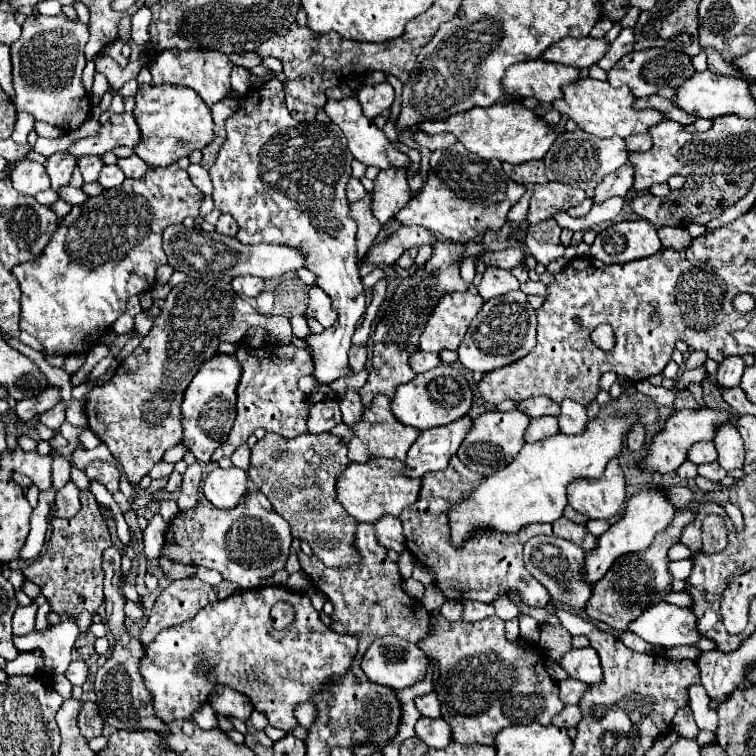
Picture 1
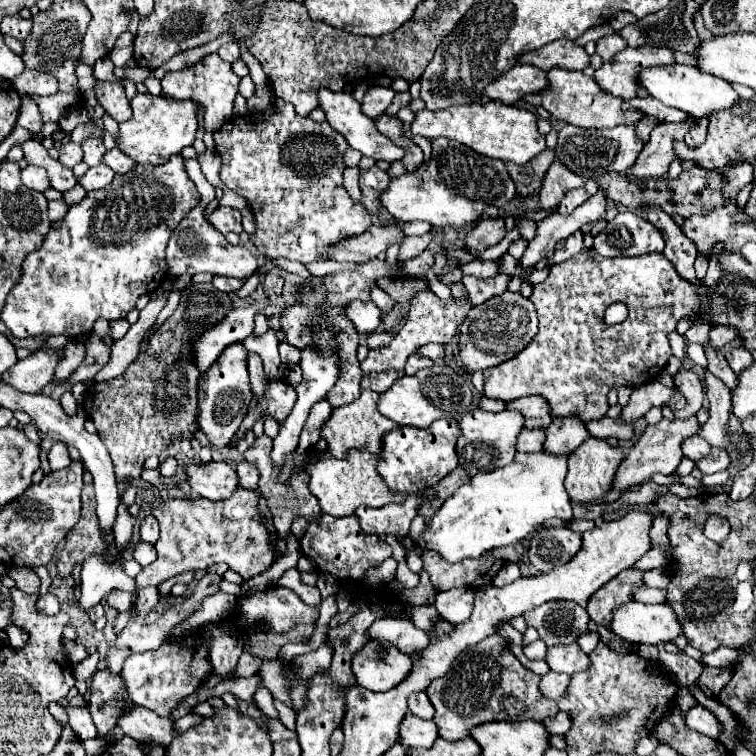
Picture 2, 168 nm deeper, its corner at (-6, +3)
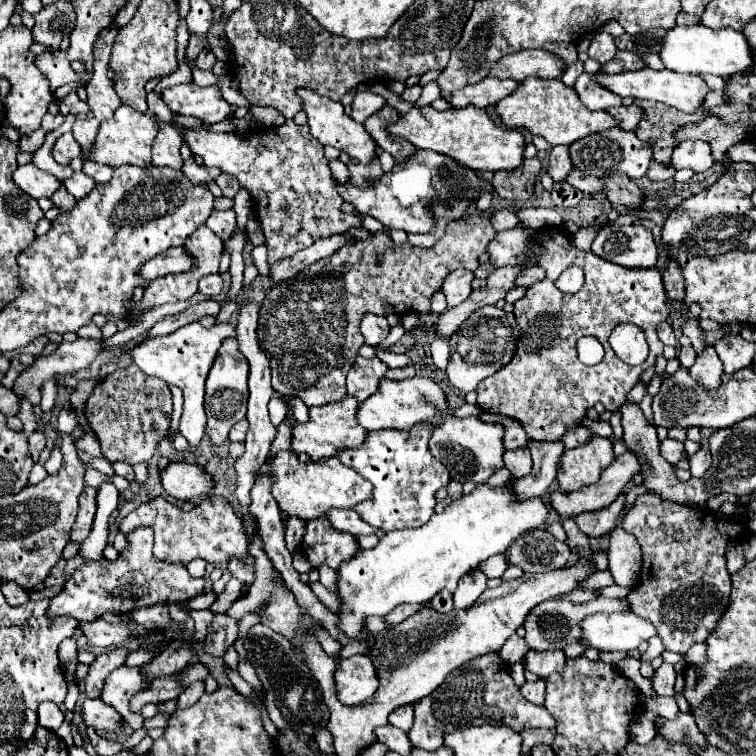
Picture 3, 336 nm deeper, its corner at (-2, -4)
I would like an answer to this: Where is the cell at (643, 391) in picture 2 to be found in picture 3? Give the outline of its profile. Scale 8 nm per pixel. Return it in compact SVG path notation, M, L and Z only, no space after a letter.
M585 417L585 419L581 421L581 425L587 427L587 429L591 429L591 433L593 433L593 435L599 435L599 437L611 437L611 435L613 435L611 425L605 423L605 421L591 421L589 417Z

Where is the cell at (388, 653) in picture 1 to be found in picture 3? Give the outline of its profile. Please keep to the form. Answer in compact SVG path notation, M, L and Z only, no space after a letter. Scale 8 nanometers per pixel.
M353 655L337 663L335 693L343 705L359 705L375 693L377 679L367 655Z

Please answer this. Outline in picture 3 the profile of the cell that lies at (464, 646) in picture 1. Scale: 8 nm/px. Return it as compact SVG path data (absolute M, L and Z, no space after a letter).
M483 655L483 659L475 659L465 663L463 667L451 671L447 679L427 697L413 705L415 721L409 729L407 737L417 749L435 751L443 747L443 735L447 731L463 729L465 725L507 725L513 731L523 729L555 729L555 719L547 713L545 707L537 707L527 703L523 695L519 695L519 687L513 683L507 665L499 667L499 655Z

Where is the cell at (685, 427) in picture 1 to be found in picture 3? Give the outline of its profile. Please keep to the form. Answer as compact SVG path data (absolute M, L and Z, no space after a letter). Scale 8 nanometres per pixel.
M629 451L621 457L615 457L609 467L601 471L601 479L595 485L587 485L581 491L553 491L549 493L549 505L561 517L575 517L585 511L597 511L609 507L625 485L639 471L639 461Z

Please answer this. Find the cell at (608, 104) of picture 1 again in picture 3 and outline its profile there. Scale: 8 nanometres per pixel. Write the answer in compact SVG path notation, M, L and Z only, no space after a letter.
M527 77L511 95L495 105L495 113L507 129L531 131L533 135L541 135L551 145L571 145L585 135L605 131L615 125L615 119L607 111L589 111L583 107L575 89L567 87L561 79Z

